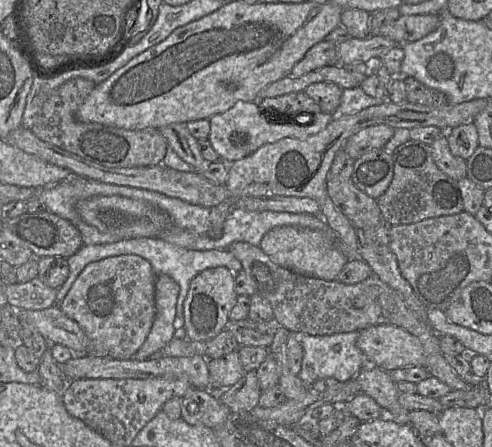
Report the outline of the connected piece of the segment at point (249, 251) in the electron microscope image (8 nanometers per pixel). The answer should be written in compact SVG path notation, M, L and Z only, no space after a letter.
M234 242L227 250L241 262L242 270L253 279L256 293L270 303L274 319L289 332L321 336L361 331L380 324L394 325L419 339L425 354L424 369L429 376L446 384L451 391L471 389L472 386L465 383L444 359L436 333L429 324L420 322L400 295L376 275L372 274L357 284L326 281L283 268L274 263L259 246L247 242Z

